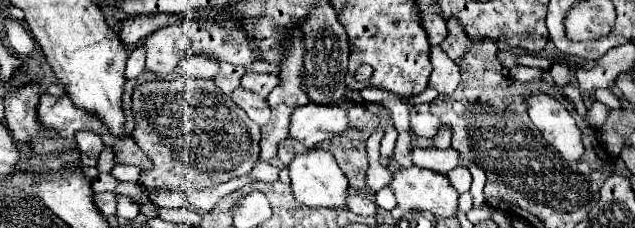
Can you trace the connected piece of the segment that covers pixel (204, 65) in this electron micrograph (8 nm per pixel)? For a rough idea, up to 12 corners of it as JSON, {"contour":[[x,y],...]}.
{"contour":[[190,55],[166,81],[178,75],[214,79],[218,63]]}

